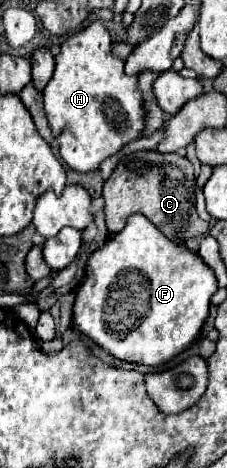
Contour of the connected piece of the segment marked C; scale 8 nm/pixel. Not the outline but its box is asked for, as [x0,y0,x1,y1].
[103,150,209,244]

